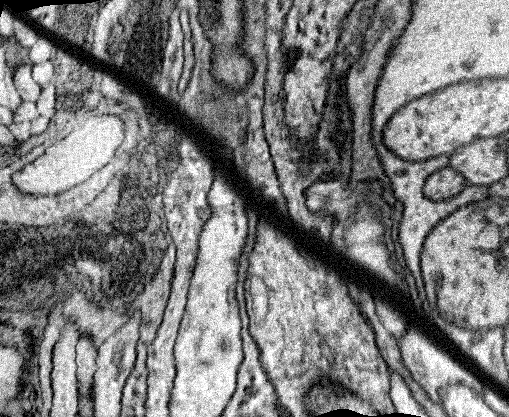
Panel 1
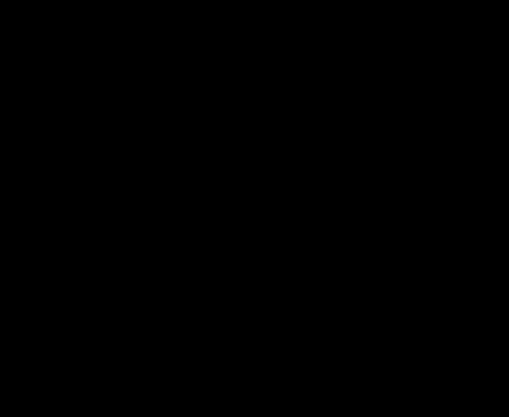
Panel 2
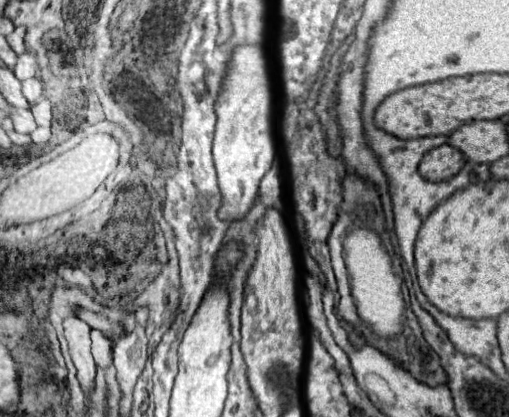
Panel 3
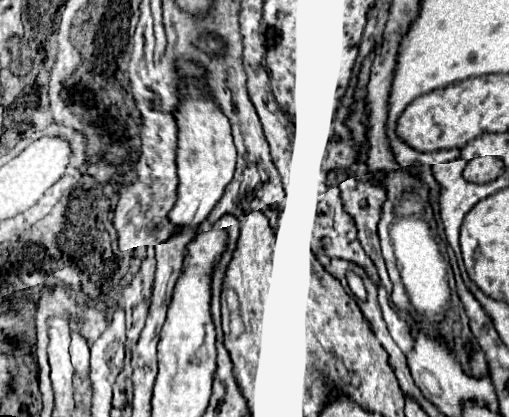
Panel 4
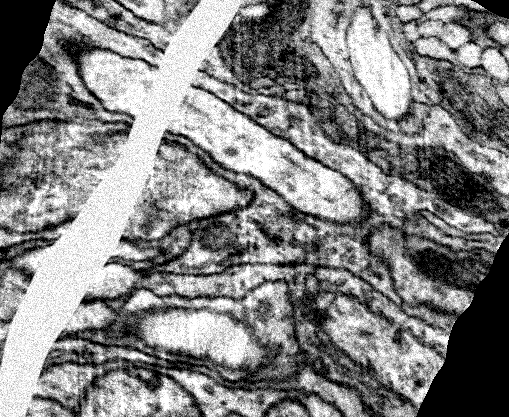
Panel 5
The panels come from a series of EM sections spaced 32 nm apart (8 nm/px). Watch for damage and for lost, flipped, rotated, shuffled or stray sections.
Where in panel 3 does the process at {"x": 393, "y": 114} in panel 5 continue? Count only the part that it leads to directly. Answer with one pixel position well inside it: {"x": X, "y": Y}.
{"x": 54, "y": 187}

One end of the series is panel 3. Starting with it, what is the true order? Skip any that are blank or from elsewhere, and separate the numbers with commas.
3, 4, 1, 5

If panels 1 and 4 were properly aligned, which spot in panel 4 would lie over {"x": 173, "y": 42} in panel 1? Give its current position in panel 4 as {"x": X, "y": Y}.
{"x": 143, "y": 25}

